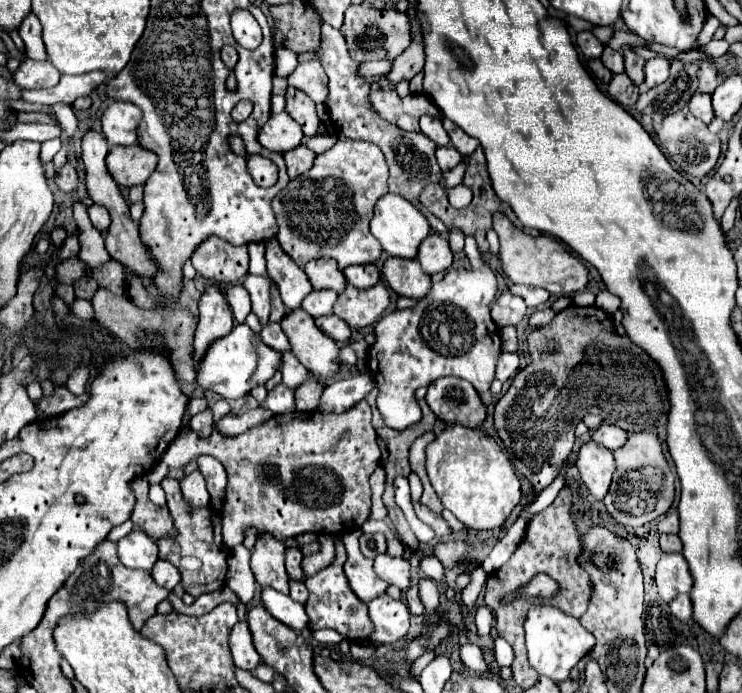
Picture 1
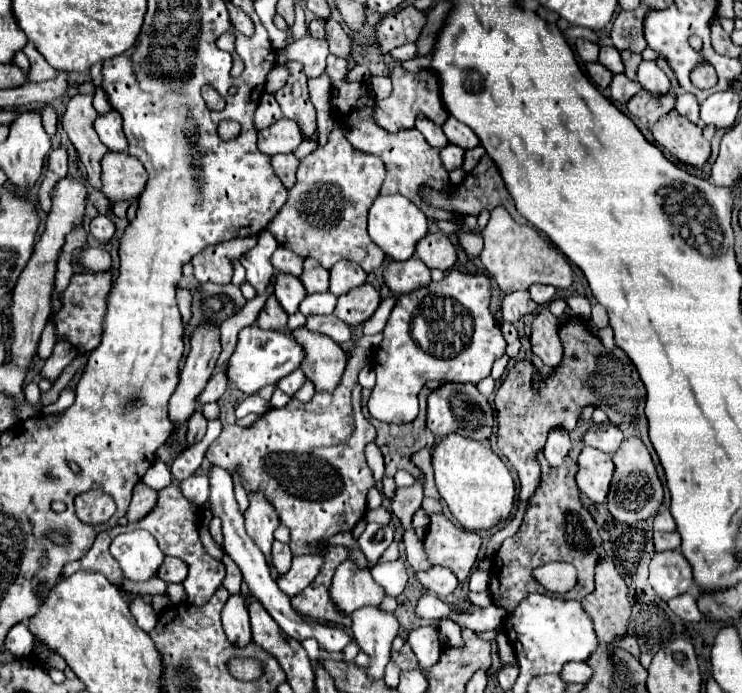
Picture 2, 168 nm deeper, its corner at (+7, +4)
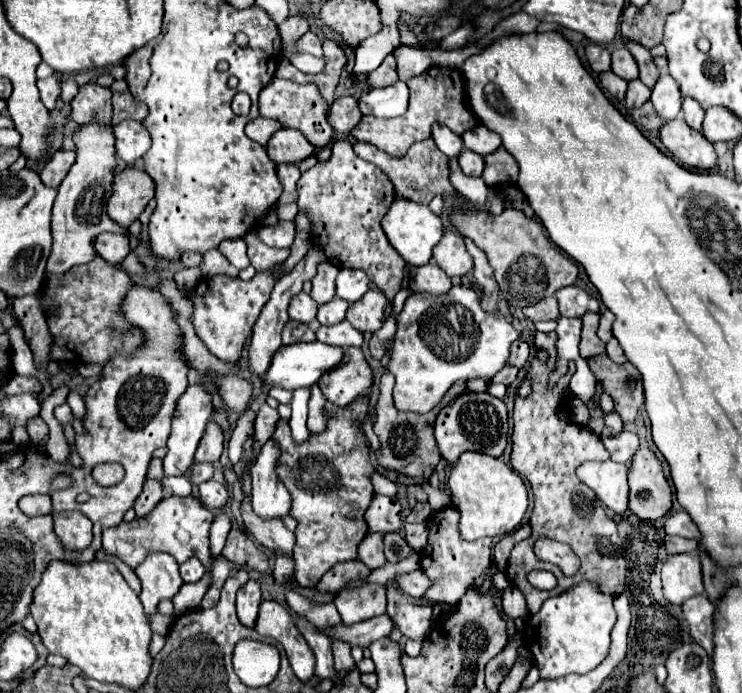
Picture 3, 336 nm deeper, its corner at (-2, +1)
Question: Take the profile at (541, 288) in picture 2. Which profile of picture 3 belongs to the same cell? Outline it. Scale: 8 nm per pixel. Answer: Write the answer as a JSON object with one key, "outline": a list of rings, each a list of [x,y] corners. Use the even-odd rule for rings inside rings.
{"outline":[[[576,285],[562,287],[556,293],[556,299],[558,299],[558,307],[560,307],[562,317],[580,317],[588,311],[598,311],[598,301]]]}

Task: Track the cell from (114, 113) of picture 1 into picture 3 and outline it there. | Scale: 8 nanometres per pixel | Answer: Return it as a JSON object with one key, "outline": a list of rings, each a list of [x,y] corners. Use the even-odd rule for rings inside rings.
{"outline":[[[122,121],[114,125],[114,137],[116,155],[128,165],[134,165],[134,161],[138,161],[150,147],[148,133],[144,131],[140,121]]]}

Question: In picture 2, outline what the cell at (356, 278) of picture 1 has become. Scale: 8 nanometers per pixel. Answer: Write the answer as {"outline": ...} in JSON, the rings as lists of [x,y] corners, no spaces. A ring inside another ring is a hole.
{"outline":[[[347,260],[337,262],[329,272],[331,272],[329,290],[335,296],[343,296],[345,292],[365,284],[365,280],[367,280],[367,272],[363,268],[359,268],[359,264],[353,264]]]}

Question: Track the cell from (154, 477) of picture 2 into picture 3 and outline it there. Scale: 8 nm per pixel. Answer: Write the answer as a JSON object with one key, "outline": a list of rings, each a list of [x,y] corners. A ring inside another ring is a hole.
{"outline":[[[164,477],[162,481],[162,487],[172,495],[190,495],[192,493],[192,485],[188,481],[188,477]]]}

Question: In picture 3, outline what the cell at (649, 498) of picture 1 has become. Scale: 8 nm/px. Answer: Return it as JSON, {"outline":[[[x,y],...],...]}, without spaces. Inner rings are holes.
{"outline":[[[640,447],[632,457],[628,471],[628,509],[642,521],[656,521],[672,507],[672,491],[664,477],[662,463],[650,451]]]}

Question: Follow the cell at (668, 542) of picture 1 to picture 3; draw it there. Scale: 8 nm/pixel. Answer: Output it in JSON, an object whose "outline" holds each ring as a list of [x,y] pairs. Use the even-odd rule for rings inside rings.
{"outline":[[[666,537],[664,547],[668,555],[678,555],[678,553],[692,553],[698,549],[696,539],[686,539],[686,537]]]}

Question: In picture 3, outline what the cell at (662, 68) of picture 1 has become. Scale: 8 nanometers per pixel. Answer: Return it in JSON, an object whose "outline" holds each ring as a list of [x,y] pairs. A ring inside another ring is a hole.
{"outline":[[[662,73],[652,89],[652,103],[654,109],[660,117],[664,117],[666,121],[678,117],[680,107],[682,107],[682,93],[678,89],[678,83],[672,79],[670,73]]]}

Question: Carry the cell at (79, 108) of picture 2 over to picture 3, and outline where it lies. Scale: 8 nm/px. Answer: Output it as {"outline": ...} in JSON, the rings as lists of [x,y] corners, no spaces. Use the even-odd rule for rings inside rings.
{"outline":[[[86,83],[80,87],[78,95],[72,101],[72,119],[78,125],[98,123],[108,125],[112,123],[112,103],[110,103],[110,89],[100,87],[96,83]]]}

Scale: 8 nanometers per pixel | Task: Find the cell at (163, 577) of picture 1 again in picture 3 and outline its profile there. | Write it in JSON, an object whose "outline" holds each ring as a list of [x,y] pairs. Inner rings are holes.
{"outline":[[[192,557],[180,565],[180,577],[184,583],[196,583],[202,579],[204,573],[206,573],[206,569],[202,567],[202,563],[196,557]]]}

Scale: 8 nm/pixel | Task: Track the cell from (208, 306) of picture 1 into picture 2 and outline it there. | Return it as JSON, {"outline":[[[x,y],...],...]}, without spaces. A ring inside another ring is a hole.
{"outline":[[[211,322],[199,326],[199,328],[195,330],[193,338],[191,338],[191,352],[189,352],[189,356],[187,356],[187,360],[185,360],[185,366],[183,366],[181,374],[179,374],[179,386],[177,386],[177,390],[173,392],[173,396],[171,396],[171,400],[169,400],[169,416],[171,416],[173,424],[175,424],[173,436],[179,432],[181,424],[187,422],[187,420],[191,418],[191,414],[197,410],[199,392],[203,392],[203,388],[207,386],[207,380],[209,380],[211,374],[213,374],[213,368],[215,368],[215,362],[217,362],[219,354],[221,354],[219,330],[217,330]]]}

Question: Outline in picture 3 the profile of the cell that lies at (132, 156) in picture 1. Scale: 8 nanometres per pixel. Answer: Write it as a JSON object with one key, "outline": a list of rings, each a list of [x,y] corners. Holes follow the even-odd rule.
{"outline":[[[126,167],[116,173],[114,189],[108,199],[108,215],[122,227],[140,217],[148,201],[154,197],[154,179],[142,167]]]}

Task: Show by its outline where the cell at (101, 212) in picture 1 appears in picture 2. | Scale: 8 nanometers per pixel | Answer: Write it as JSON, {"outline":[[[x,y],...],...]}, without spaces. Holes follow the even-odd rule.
{"outline":[[[95,216],[89,228],[91,228],[91,236],[101,244],[107,244],[115,236],[115,224],[107,216]]]}

